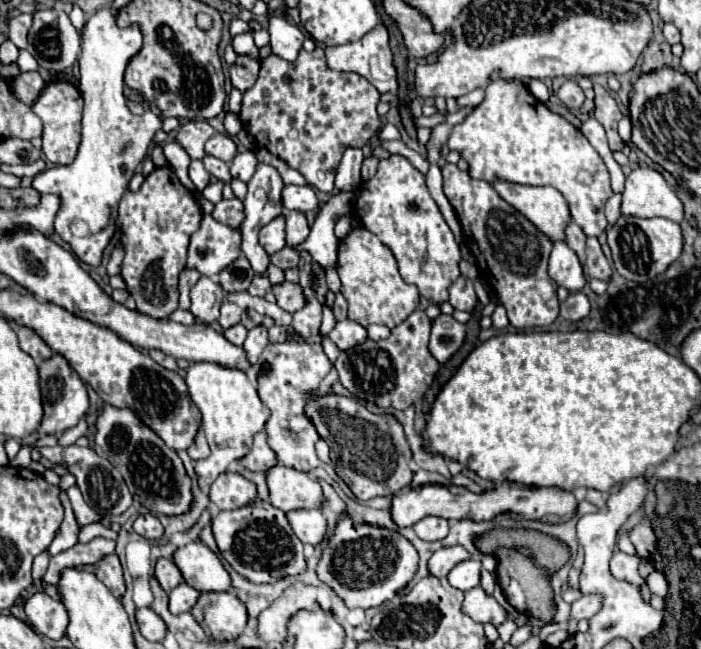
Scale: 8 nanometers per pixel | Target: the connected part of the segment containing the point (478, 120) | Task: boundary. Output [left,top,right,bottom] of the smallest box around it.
[448,78,614,236]

